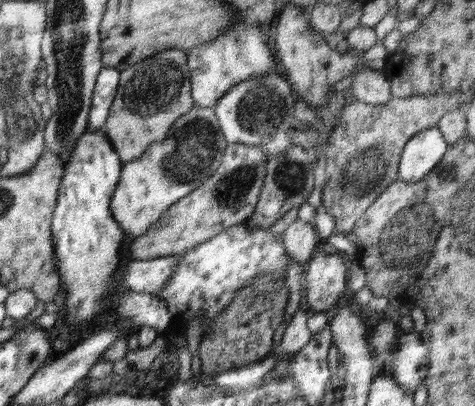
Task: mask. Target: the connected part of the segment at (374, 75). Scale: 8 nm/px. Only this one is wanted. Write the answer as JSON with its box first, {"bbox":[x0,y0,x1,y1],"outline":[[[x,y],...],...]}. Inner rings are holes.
{"bbox":[349,70,392,104],"outline":[[[380,70],[357,72],[349,89],[349,97],[361,103],[387,104],[392,100],[390,82]]]}

